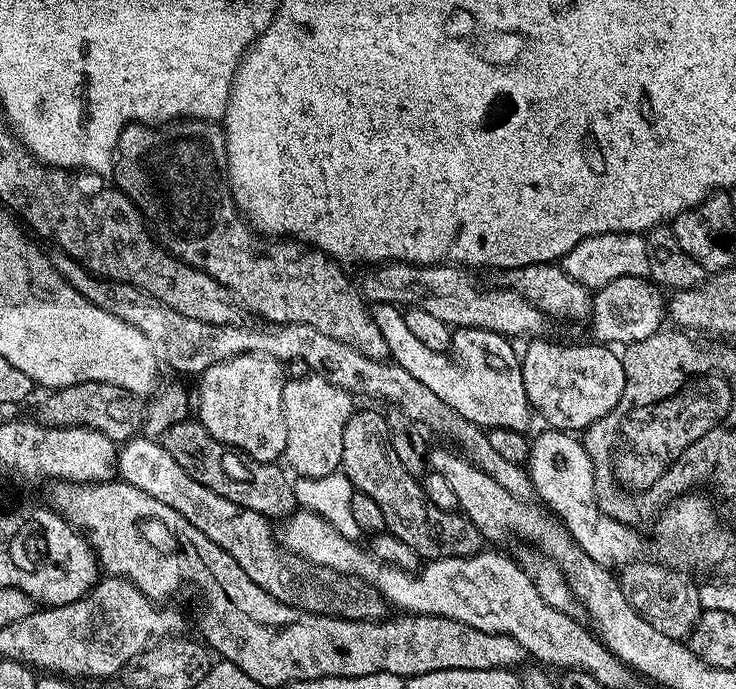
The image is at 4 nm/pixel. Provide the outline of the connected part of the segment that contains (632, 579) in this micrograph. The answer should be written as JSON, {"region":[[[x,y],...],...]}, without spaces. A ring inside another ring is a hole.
{"region":[[[644,563],[627,565],[618,576],[630,606],[634,606],[636,613],[646,618],[646,622],[650,622],[654,630],[662,630],[662,634],[675,640],[687,641],[700,621],[702,611],[699,604],[700,584],[686,576],[688,574],[685,571],[677,570],[675,567],[663,568],[660,564]]]}

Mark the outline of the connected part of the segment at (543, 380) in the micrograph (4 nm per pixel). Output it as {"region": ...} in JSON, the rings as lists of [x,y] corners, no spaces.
{"region":[[[536,338],[531,341],[532,344],[525,352],[522,352],[520,361],[520,369],[522,370],[522,386],[526,386],[526,398],[532,403],[533,413],[537,417],[540,416],[548,424],[553,424],[553,429],[559,430],[561,433],[576,434],[581,430],[589,428],[594,422],[598,422],[598,418],[606,418],[606,414],[610,414],[610,410],[614,410],[614,406],[618,406],[618,398],[622,398],[622,390],[626,386],[626,374],[624,373],[624,361],[619,355],[616,356],[611,347],[605,346],[603,343],[589,342],[590,344],[551,344],[547,338]]]}

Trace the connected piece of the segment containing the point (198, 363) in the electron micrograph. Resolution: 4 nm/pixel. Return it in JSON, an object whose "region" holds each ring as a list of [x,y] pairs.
{"region":[[[61,255],[58,260],[60,273],[81,292],[94,306],[102,306],[106,314],[114,314],[114,318],[122,318],[122,322],[130,322],[130,326],[138,326],[150,346],[154,346],[154,354],[161,365],[173,368],[176,372],[185,372],[193,378],[199,377],[210,366],[215,366],[227,359],[238,358],[239,355],[262,355],[266,358],[279,360],[284,366],[292,359],[305,361],[311,371],[323,374],[327,380],[346,390],[353,397],[376,398],[384,400],[397,411],[406,413],[419,424],[423,424],[433,433],[448,434],[464,446],[465,455],[469,460],[490,475],[502,488],[505,488],[522,500],[535,497],[535,488],[523,465],[507,462],[494,446],[490,445],[487,433],[478,425],[453,414],[452,410],[432,390],[427,389],[418,378],[411,376],[408,370],[402,369],[394,362],[366,358],[356,350],[346,346],[346,342],[337,342],[314,330],[314,326],[301,324],[280,324],[277,326],[260,326],[264,328],[243,328],[243,323],[211,324],[198,322],[198,318],[186,318],[186,314],[178,314],[178,310],[170,310],[162,301],[146,294],[141,288],[130,286],[126,282],[105,280],[92,275],[83,264],[71,260],[69,256]]]}

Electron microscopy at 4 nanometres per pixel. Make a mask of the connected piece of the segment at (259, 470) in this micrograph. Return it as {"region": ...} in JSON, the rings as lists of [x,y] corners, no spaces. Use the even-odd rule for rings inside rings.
{"region":[[[185,418],[170,426],[162,437],[162,443],[166,450],[170,450],[174,462],[178,462],[178,466],[182,466],[182,470],[186,470],[194,482],[202,482],[206,490],[222,494],[222,498],[234,502],[240,508],[249,508],[269,518],[287,518],[297,511],[293,481],[288,481],[289,473],[283,467],[280,469],[279,463],[245,459],[239,451],[226,450],[225,445],[212,437],[199,422],[191,424],[190,421]]]}

